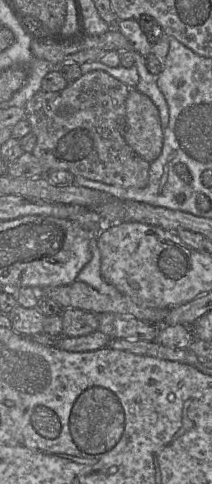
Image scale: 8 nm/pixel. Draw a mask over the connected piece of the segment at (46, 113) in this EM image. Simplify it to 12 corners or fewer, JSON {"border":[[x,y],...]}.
{"border":[[95,70],[25,105],[49,172],[146,187],[130,90]]}

